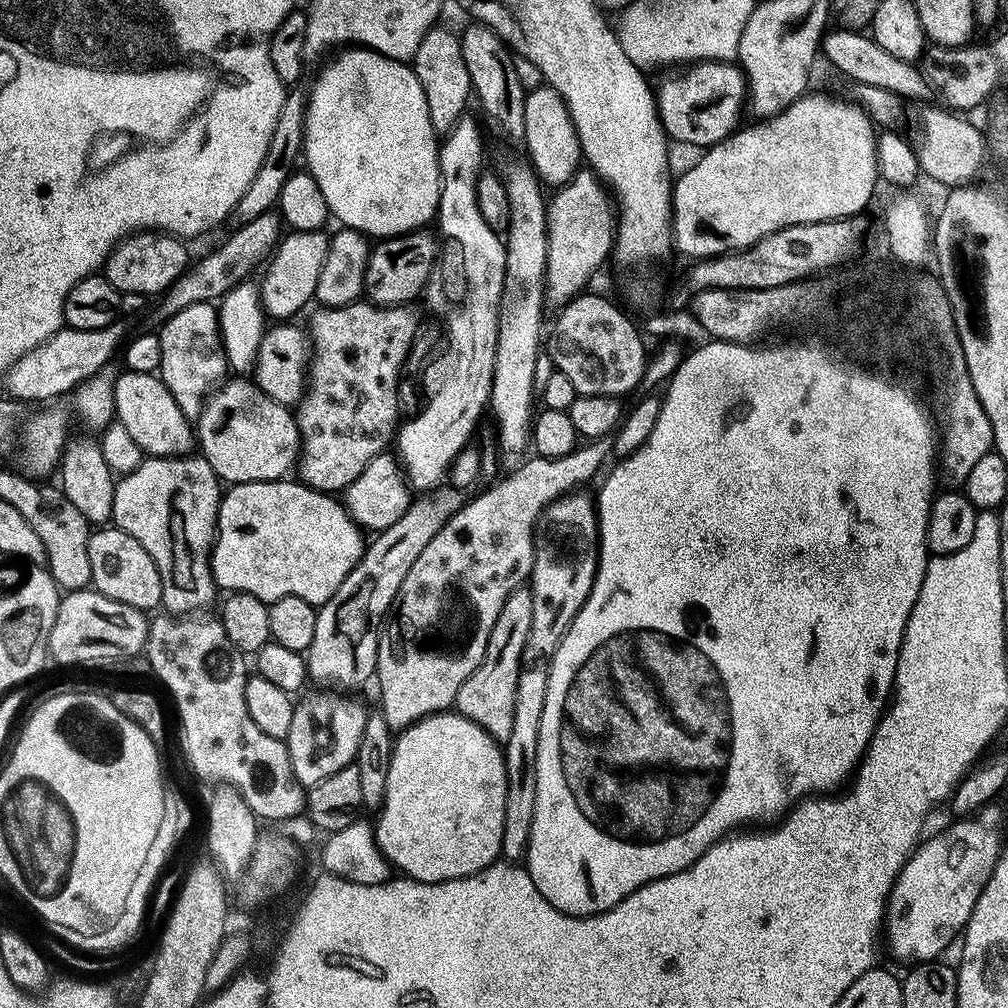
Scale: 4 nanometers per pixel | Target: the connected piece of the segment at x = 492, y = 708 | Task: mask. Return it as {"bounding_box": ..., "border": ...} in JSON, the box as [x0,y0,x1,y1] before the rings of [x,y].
{"bounding_box":[455,586,532,742],"border":[[[521,586],[506,598],[502,614],[498,614],[498,622],[494,622],[494,630],[490,630],[484,661],[472,671],[466,682],[462,682],[456,695],[455,711],[480,726],[497,742],[508,740],[510,726],[514,722],[517,682],[522,671],[524,647],[530,634],[531,617],[532,593],[527,587]]]}

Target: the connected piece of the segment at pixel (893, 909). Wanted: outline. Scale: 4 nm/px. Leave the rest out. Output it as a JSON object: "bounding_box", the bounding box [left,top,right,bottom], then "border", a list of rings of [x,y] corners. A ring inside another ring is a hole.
{"bounding_box":[882,804,1005,961],"border":[[[986,804],[979,812],[957,819],[957,824],[950,825],[945,832],[925,839],[904,863],[888,895],[882,925],[886,944],[888,940],[889,950],[898,959],[935,961],[939,957],[936,955],[967,927],[976,899],[986,882],[990,882],[1005,843],[1004,812],[998,805]]]}

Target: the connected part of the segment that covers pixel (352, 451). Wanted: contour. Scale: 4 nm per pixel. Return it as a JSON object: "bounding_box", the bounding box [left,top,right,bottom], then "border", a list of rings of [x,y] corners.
{"bounding_box":[294,302,416,494],"border":[[[355,302],[340,308],[320,306],[316,308],[312,321],[306,324],[311,348],[310,367],[306,373],[308,381],[304,394],[294,408],[294,417],[300,431],[299,479],[308,487],[329,494],[343,493],[350,482],[366,470],[366,462],[381,455],[384,446],[393,439],[401,419],[396,375],[416,336],[416,316],[410,309],[408,306],[381,306],[371,302]]]}

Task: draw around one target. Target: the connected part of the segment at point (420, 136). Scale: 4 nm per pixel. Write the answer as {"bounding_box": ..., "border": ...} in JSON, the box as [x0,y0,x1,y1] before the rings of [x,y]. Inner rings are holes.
{"bounding_box":[302,46,440,238],"border":[[[348,46],[340,52],[320,73],[312,84],[312,89],[306,92],[306,107],[304,110],[304,142],[302,160],[305,160],[306,171],[318,182],[318,190],[322,190],[322,198],[326,198],[326,206],[333,217],[341,220],[345,229],[352,229],[368,238],[383,238],[386,236],[401,236],[404,232],[414,232],[424,223],[431,221],[436,215],[436,207],[440,201],[440,161],[438,159],[438,136],[432,130],[430,114],[426,106],[426,98],[422,94],[422,86],[416,73],[405,61],[392,60],[389,56],[375,51],[367,46]]]}

